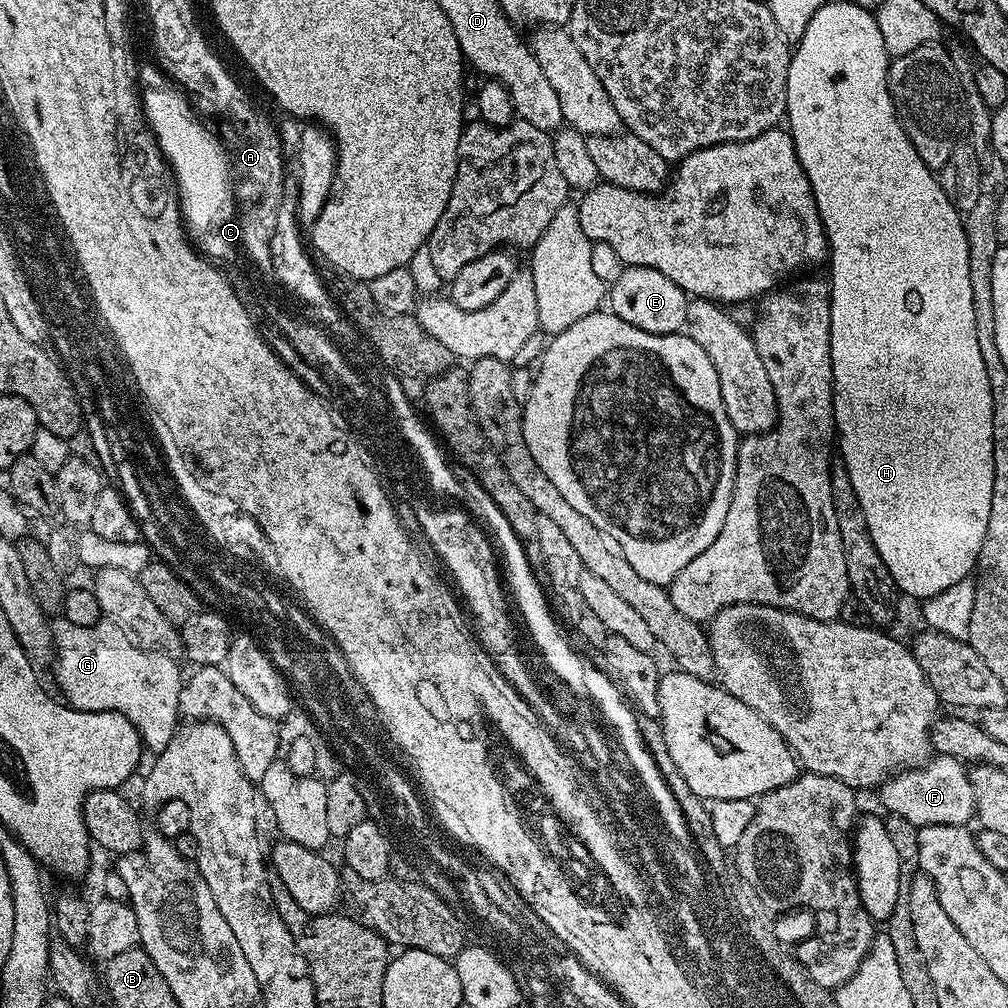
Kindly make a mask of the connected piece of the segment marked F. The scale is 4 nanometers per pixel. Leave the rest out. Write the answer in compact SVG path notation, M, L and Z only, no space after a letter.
M933 755L928 763L903 769L879 785L880 804L885 813L906 818L916 828L939 824L967 825L976 814L974 790L970 786L968 768L949 756Z

